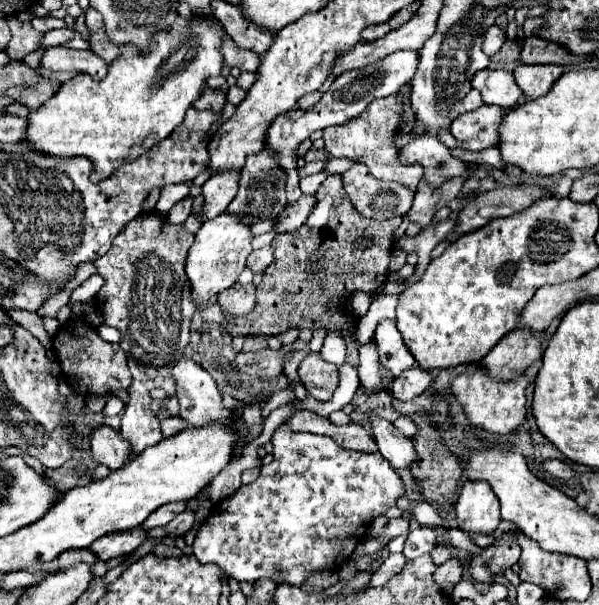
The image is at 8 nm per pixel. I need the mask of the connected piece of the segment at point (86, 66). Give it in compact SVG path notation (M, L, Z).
M64 46L48 48L48 52L42 58L42 66L54 72L58 70L86 72L96 80L102 80L108 72L108 64L100 56L96 56L92 50L72 50Z

